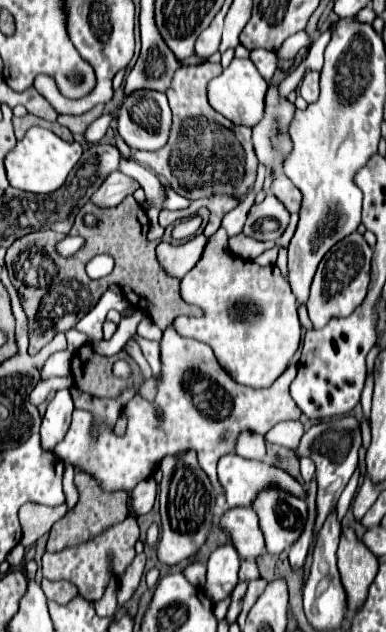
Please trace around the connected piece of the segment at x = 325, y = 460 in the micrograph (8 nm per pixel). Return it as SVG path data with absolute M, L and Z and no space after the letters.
M346 415L346 417L342 417L342 419L328 419L328 421L316 423L316 425L312 425L312 427L304 433L304 437L302 437L300 447L298 447L296 453L298 453L300 457L310 457L310 459L314 461L314 465L316 465L316 479L318 479L318 499L316 499L316 507L318 507L318 517L316 517L316 529L314 529L314 533L318 531L318 527L322 527L322 519L326 519L326 515L330 513L330 507L336 505L340 493L344 491L346 483L350 481L352 473L356 471L360 445L362 445L360 423L358 423L354 417L350 417L350 415Z

